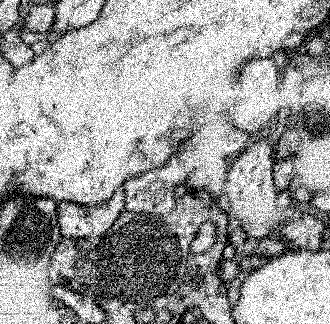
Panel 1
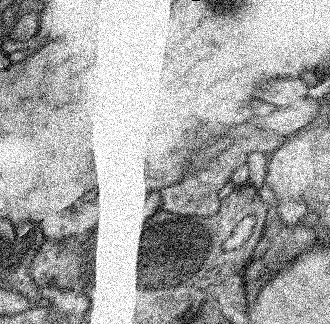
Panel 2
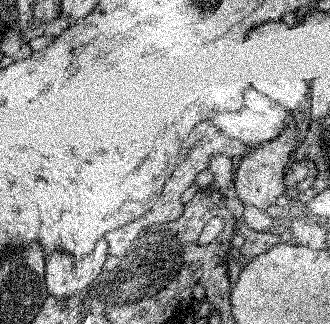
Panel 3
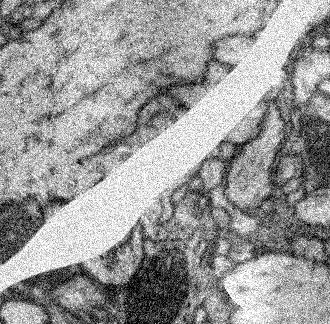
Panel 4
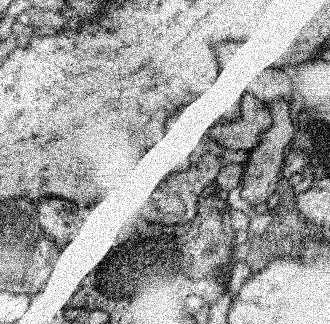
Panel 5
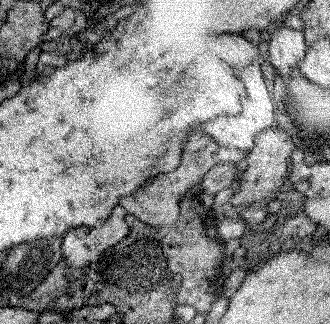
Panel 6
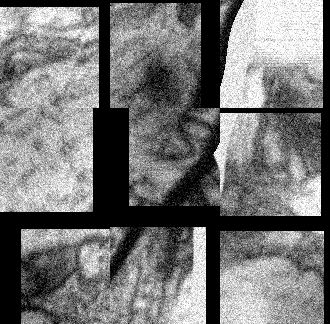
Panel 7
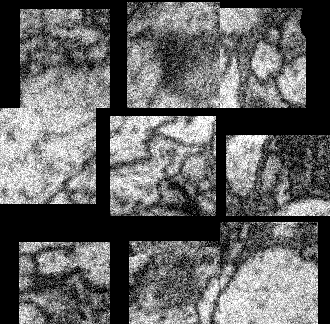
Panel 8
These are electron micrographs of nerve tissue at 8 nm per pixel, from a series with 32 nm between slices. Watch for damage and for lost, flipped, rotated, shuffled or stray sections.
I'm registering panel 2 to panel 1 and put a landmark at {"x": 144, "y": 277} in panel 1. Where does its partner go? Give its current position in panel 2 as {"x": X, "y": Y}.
{"x": 169, "y": 269}

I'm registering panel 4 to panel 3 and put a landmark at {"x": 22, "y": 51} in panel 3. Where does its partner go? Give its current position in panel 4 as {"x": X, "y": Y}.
{"x": 11, "y": 33}

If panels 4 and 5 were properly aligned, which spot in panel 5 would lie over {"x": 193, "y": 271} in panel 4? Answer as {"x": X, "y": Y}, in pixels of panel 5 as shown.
{"x": 191, "y": 258}

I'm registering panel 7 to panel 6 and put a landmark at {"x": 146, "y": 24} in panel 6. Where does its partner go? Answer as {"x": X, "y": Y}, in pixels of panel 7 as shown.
{"x": 140, "y": 22}

